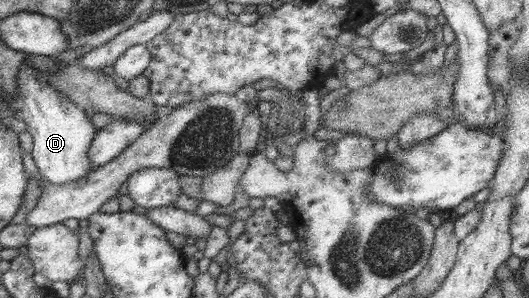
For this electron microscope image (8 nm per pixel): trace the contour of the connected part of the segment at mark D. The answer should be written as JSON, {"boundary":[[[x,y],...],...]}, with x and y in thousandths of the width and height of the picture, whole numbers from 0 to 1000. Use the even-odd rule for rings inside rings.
{"boundary":[[[47,215],[40,225],[40,242],[32,248],[34,312],[40,319],[36,369],[43,379],[43,399],[51,416],[51,436],[59,446],[62,477],[60,530],[70,550],[70,570],[78,581],[78,597],[100,617],[130,617],[153,604],[176,574],[176,554],[168,534],[168,497],[180,466],[183,433],[170,396],[170,376],[159,369],[146,349],[130,339],[130,322],[108,305],[100,282],[85,275],[74,262],[74,235],[66,221]]]}

